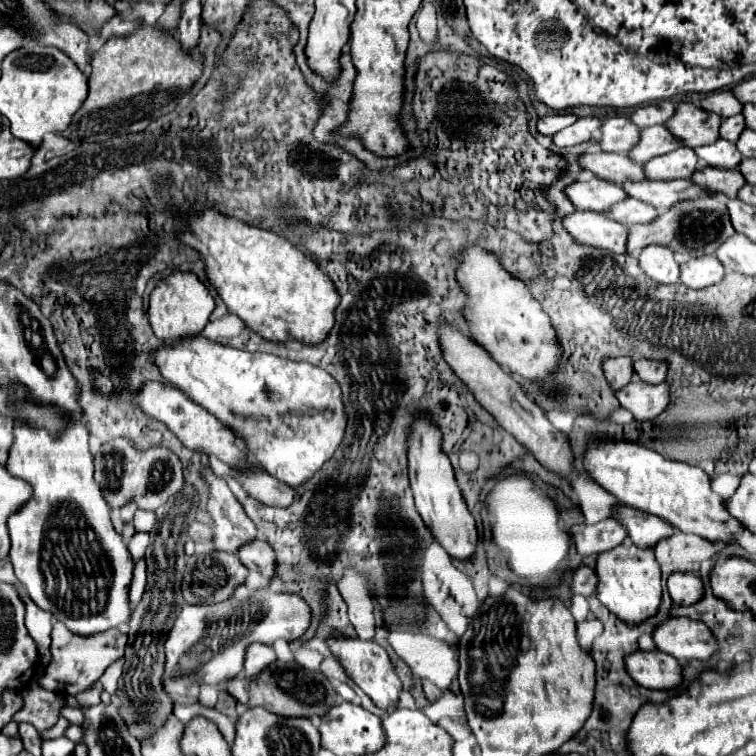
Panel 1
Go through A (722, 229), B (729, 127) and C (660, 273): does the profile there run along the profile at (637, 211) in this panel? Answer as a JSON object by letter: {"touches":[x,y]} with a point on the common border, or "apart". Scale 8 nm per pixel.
{"A":{"touches":[644,223]},"B":"apart","C":"apart"}

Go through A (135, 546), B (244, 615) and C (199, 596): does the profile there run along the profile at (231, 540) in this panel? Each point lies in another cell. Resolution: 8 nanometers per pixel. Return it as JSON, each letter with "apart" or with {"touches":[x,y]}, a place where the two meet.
{"A":"apart","B":"apart","C":{"touches":[225,552]}}

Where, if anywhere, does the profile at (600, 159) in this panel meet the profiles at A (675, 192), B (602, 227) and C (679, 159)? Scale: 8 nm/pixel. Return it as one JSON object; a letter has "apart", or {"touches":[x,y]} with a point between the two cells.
{"A":{"touches":[633,180]},"B":"apart","C":{"touches":[643,171]}}

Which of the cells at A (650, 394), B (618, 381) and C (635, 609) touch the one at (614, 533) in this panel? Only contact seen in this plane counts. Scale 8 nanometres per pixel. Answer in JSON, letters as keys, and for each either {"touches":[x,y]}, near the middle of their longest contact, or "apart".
{"A":"apart","B":"apart","C":{"touches":[609,549]}}

